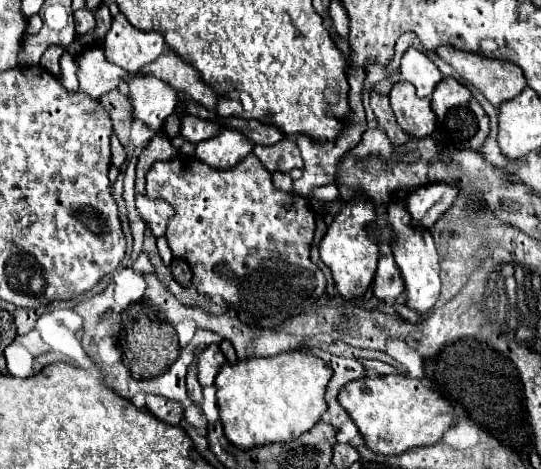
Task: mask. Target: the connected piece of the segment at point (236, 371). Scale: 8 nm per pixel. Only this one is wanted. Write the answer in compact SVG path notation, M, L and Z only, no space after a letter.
M286 351L274 357L264 359L244 359L234 365L226 363L222 371L216 375L216 397L220 423L224 427L226 439L238 449L262 447L268 443L288 443L298 439L302 433L310 431L324 415L324 387L332 377L332 369L318 357L306 355L302 351Z

